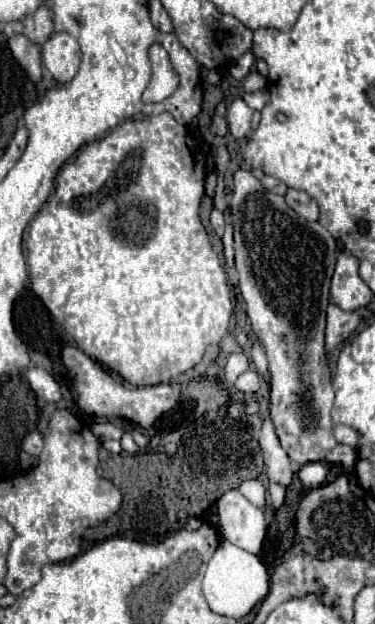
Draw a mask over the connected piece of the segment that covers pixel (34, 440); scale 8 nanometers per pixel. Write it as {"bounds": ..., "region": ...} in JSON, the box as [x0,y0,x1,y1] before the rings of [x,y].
{"bounds":[23,431,43,457],"region":[[[41,431],[28,433],[23,441],[23,449],[25,449],[29,455],[39,457],[41,451],[43,451],[43,433],[41,433]]]}

